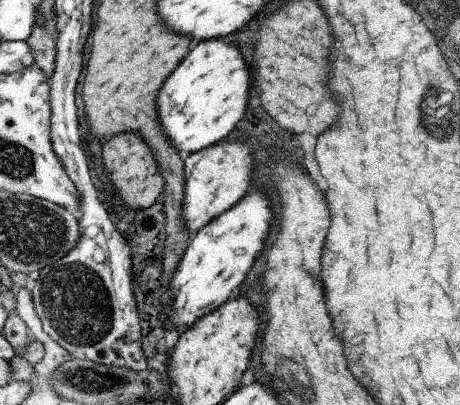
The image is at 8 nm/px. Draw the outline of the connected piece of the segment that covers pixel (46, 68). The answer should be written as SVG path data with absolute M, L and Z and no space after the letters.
M41 17L37 18L33 25L33 31L26 40L29 49L33 51L35 64L47 78L51 78L55 70L56 38L55 30L46 26Z

